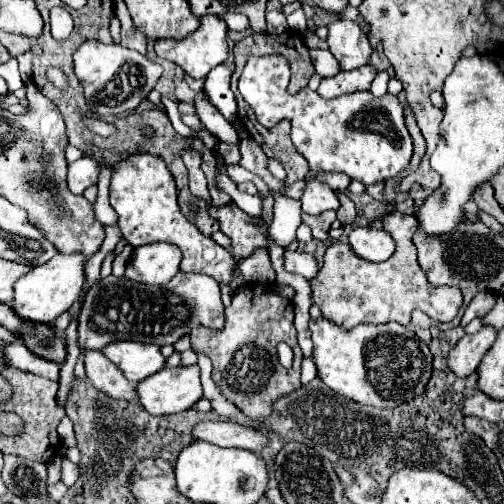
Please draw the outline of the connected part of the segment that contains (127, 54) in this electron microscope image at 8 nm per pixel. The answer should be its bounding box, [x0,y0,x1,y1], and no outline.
[74,40,162,116]

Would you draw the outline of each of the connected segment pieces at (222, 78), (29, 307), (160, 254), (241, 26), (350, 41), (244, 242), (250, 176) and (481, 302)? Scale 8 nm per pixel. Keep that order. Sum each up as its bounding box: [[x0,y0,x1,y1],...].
[[204,64,238,122],[12,254,84,324],[126,242,182,284],[222,12,248,30],[328,20,372,70],[212,206,266,260],[227,164,269,195],[460,292,496,328]]

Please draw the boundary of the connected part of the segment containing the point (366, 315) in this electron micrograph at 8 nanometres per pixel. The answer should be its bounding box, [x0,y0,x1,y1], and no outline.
[310,212,462,328]

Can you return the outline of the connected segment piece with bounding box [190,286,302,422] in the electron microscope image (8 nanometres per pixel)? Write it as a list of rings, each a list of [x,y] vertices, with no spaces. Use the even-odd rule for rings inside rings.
[[[268,286],[258,290],[262,292],[248,294],[248,288],[244,288],[234,294],[232,304],[226,308],[226,328],[222,332],[194,328],[194,332],[190,332],[190,342],[196,354],[206,354],[212,360],[212,380],[226,400],[238,406],[248,418],[264,422],[272,414],[272,404],[278,398],[300,388],[302,352],[296,340],[292,302],[278,296]],[[280,342],[288,342],[294,350],[294,366],[288,370],[278,362],[276,346]]]

